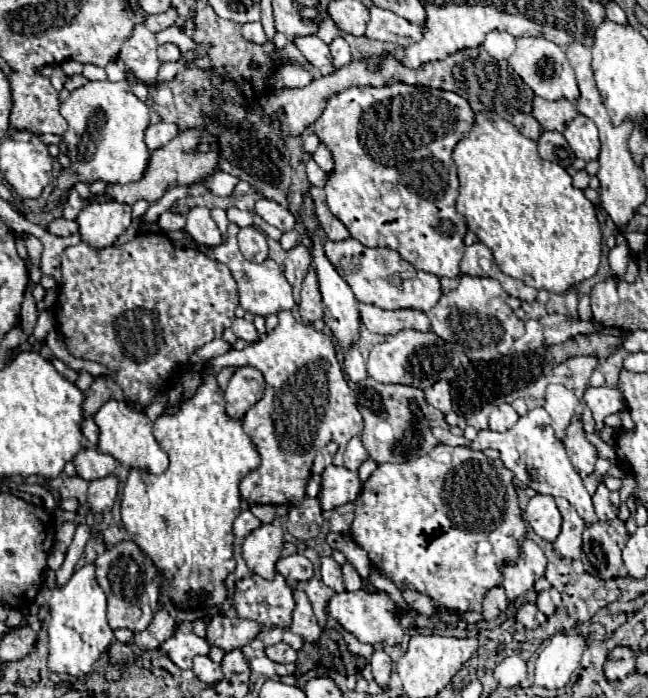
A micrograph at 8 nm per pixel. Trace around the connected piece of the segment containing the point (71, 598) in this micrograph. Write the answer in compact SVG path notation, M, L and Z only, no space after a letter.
M88 564L74 572L74 576L60 588L44 586L36 596L40 606L50 608L50 656L48 668L56 674L70 674L74 678L82 678L92 672L94 662L110 648L116 640L112 628L106 622L106 594L100 590L94 578L94 564Z

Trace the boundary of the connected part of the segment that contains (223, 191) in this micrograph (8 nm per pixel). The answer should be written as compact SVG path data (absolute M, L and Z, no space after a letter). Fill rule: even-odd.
M218 170L218 176L210 176L210 180L204 180L204 184L216 196L230 196L234 192L234 188L236 188L238 182L240 182L238 176L232 176L232 174L222 172L222 170Z

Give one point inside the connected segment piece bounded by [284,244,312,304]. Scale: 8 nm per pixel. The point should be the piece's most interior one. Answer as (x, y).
(298, 260)

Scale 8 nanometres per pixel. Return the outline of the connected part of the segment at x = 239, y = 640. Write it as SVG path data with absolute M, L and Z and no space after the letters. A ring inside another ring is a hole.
M216 616L208 624L206 642L210 646L222 648L224 652L232 652L236 648L250 644L258 636L258 632L260 632L260 624L254 620Z

